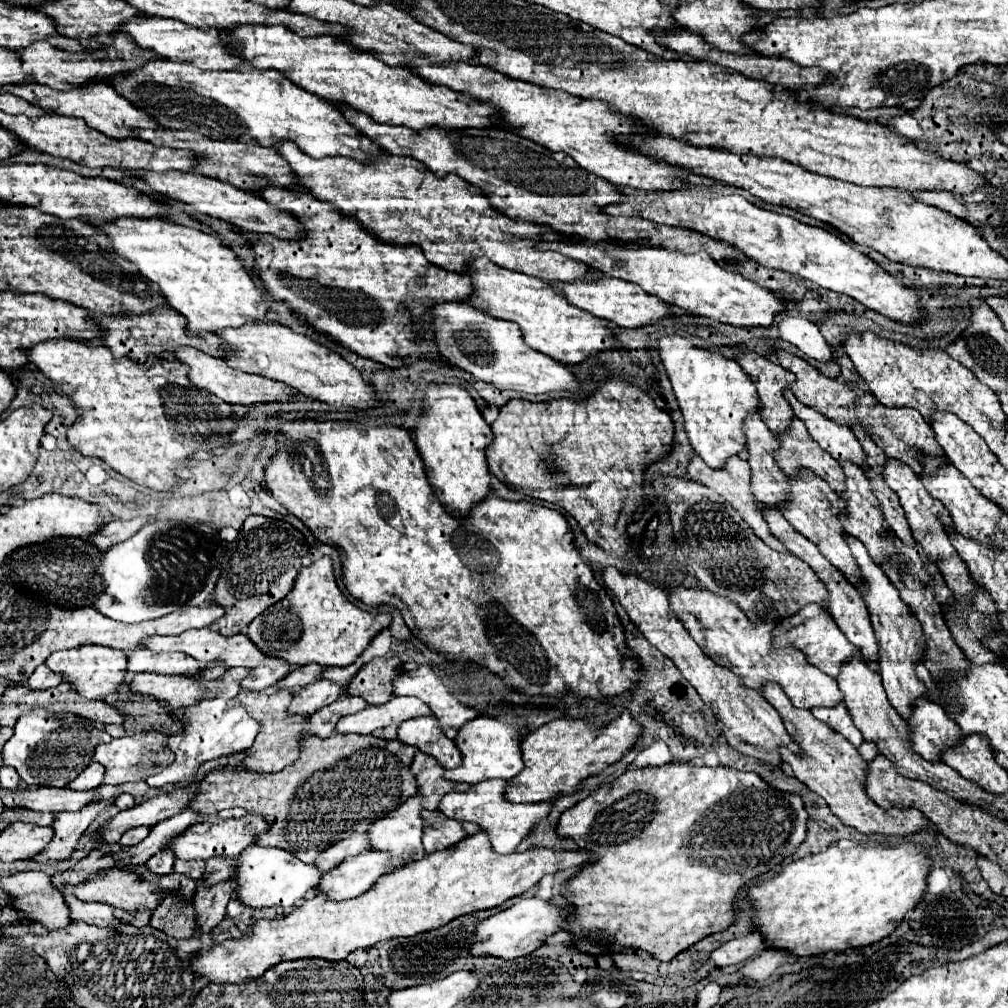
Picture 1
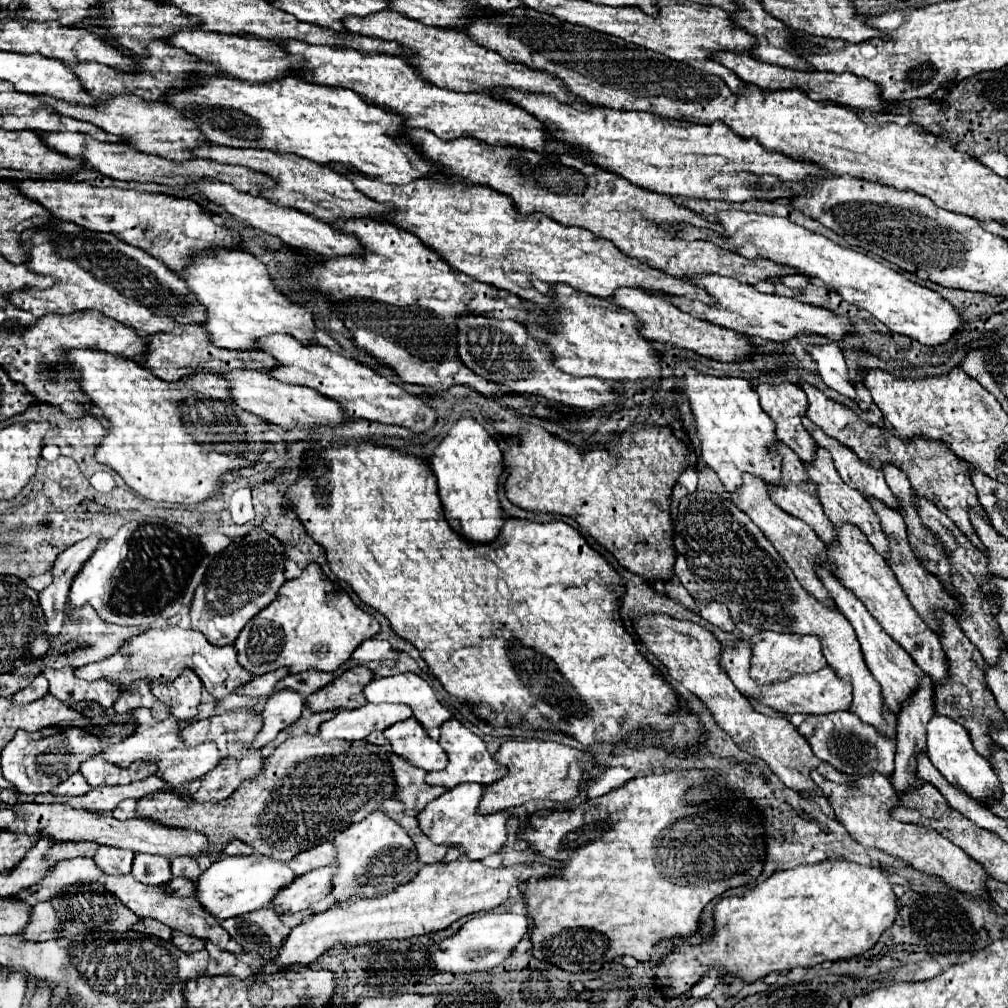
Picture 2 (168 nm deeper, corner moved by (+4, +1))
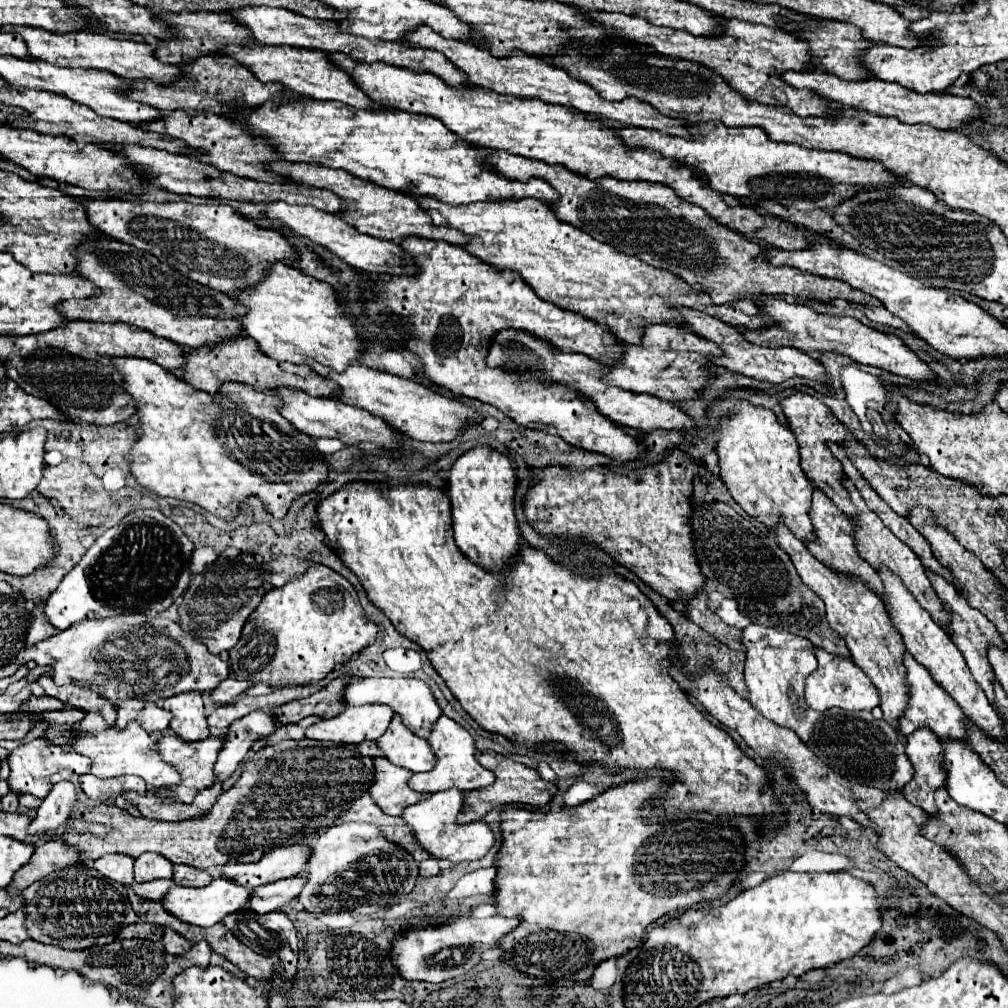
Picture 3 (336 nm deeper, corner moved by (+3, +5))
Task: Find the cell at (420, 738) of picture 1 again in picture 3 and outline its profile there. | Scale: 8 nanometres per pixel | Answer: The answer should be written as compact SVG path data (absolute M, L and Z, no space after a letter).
M400 714L392 718L388 730L376 742L384 756L396 766L412 772L428 772L436 766L436 754L428 746L428 740L412 734L412 730L404 726Z

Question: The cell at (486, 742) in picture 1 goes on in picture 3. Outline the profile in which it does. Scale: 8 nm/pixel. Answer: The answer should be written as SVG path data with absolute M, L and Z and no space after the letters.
M440 716L438 722L432 726L432 734L428 738L434 754L438 756L436 768L430 772L422 772L422 774L414 774L408 784L418 790L418 792L440 792L440 790L450 790L450 788L458 788L458 790L476 790L482 786L488 786L496 780L496 776L480 766L480 762L476 760L476 748L474 748L474 738L468 730L464 730L460 724L456 724L452 718L448 716Z

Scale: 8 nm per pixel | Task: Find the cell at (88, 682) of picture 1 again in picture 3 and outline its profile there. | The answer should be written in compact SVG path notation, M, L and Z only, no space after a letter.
M48 674L40 676L38 684L44 688L46 696L58 698L58 700L62 700L62 702L74 706L74 708L86 710L86 712L90 712L90 710L100 712L108 724L114 724L114 720L116 720L116 706L92 688L82 688L82 686L76 686L76 684L56 686L56 682L52 682L52 676L48 676Z

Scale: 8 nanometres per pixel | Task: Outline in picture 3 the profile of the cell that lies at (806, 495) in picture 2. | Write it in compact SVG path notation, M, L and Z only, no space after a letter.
M810 482L810 486L812 486L814 494L812 494L812 506L810 506L808 516L810 516L812 526L814 526L814 538L806 542L806 548L810 550L812 556L816 556L822 564L830 566L832 570L844 572L844 574L856 574L858 578L862 578L870 586L870 590L874 590L880 596L882 594L880 592L882 590L880 578L878 578L876 570L872 566L868 566L868 562L864 562L860 558L860 554L858 554L858 550L854 546L854 540L852 540L852 524L848 522L846 514L842 514L840 508L828 496L824 496L824 492L814 482Z

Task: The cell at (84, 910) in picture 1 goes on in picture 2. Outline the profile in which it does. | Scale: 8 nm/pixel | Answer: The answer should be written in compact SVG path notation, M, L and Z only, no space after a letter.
M41 902L29 912L29 924L27 930L23 930L23 938L25 940L29 938L33 942L51 940L55 938L55 932L59 932L59 928L61 928L61 920L57 918L53 906L49 902Z

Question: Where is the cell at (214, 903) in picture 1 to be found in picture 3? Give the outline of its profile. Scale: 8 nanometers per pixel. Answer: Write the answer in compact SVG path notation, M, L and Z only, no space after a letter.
M164 930L164 938L162 938L164 946L166 946L166 952L178 956L178 954L184 954L192 948L192 942L188 942L186 938L180 938L180 934L176 934L176 930Z

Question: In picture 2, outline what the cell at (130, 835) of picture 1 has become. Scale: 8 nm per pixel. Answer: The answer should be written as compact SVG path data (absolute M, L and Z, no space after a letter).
M99 846L97 854L93 856L95 864L99 870L105 874L129 874L131 872L131 862L133 862L133 852L123 850L123 848L109 848L109 846Z

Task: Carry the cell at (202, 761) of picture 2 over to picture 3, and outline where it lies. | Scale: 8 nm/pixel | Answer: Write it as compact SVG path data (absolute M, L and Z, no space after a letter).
M86 714L80 724L80 730L84 736L74 742L76 752L88 756L92 760L92 774L98 778L114 778L114 776L124 776L124 774L136 774L140 776L150 788L160 788L160 786L174 786L180 782L180 774L176 774L174 766L168 766L160 758L160 752L156 750L156 740L148 730L144 730L138 722L130 722L124 730L116 730L116 726L108 726L100 714Z

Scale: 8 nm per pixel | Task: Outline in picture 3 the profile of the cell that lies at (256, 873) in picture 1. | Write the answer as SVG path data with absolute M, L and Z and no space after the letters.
M214 878L208 886L202 886L202 888L188 888L188 886L174 884L164 896L164 908L170 914L178 916L182 922L188 922L200 928L214 926L216 922L224 920L230 912L248 908L248 902L250 902L250 890L228 878Z

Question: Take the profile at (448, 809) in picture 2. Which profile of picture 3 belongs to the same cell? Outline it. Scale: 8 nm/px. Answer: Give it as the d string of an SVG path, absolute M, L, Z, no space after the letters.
M446 790L436 792L428 798L424 798L420 804L412 804L404 810L402 818L412 828L416 840L426 848L432 856L444 858L450 862L466 862L466 860L480 860L484 858L490 848L494 846L494 832L484 820L470 822L470 824L458 824L456 816L464 806L464 794L462 790Z

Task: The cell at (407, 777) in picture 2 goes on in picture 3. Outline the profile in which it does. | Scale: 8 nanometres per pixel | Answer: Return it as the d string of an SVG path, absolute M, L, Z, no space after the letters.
M384 756L374 760L374 768L376 768L376 776L370 788L370 796L386 814L400 816L404 810L396 810L396 806L406 808L426 798L426 794L420 794L408 786L408 778L412 776L410 770L394 766Z

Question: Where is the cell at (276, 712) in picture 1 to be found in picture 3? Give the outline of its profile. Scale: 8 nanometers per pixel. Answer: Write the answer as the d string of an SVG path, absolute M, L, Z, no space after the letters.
M176 734L164 736L158 740L158 752L160 752L162 760L176 766L180 776L182 776L182 782L172 786L172 798L174 800L190 804L200 790L204 790L204 788L212 786L212 782L216 782L214 764L216 764L216 758L218 758L222 746L224 746L224 734L210 734L208 738L204 738L200 742L184 742L182 738L176 738Z

